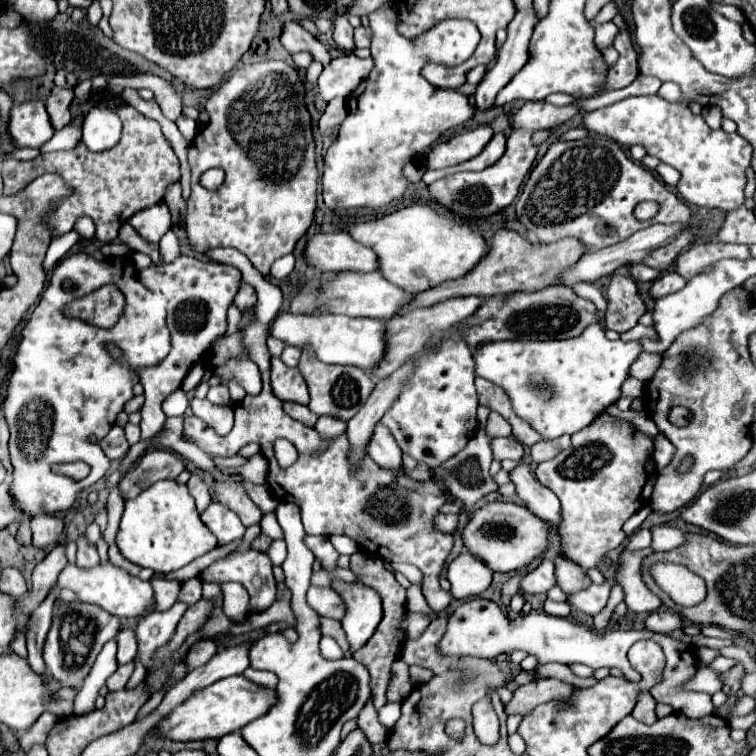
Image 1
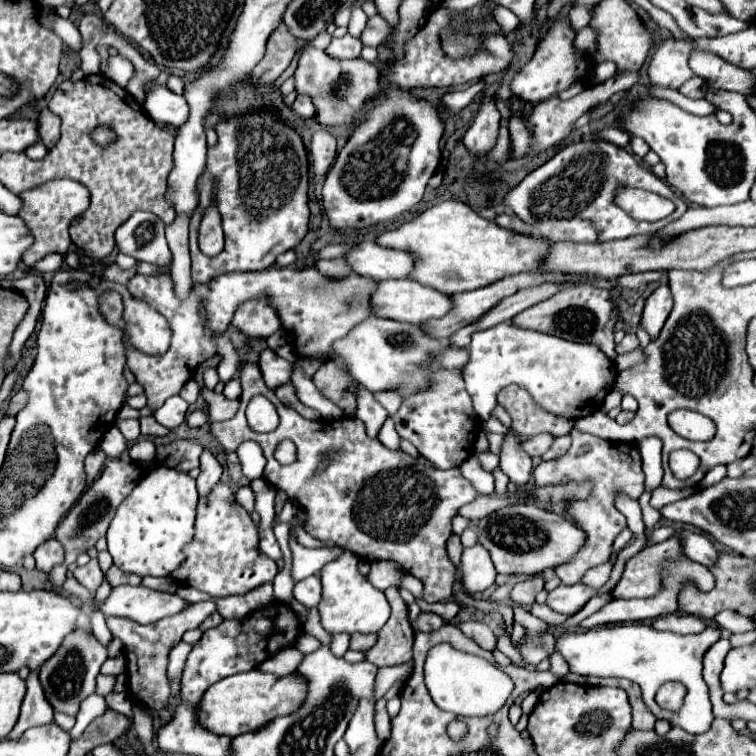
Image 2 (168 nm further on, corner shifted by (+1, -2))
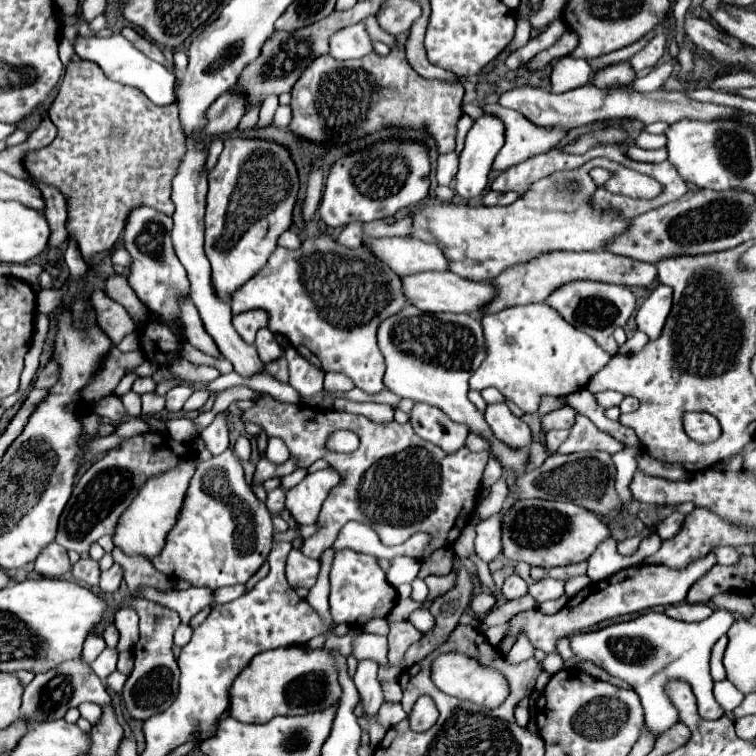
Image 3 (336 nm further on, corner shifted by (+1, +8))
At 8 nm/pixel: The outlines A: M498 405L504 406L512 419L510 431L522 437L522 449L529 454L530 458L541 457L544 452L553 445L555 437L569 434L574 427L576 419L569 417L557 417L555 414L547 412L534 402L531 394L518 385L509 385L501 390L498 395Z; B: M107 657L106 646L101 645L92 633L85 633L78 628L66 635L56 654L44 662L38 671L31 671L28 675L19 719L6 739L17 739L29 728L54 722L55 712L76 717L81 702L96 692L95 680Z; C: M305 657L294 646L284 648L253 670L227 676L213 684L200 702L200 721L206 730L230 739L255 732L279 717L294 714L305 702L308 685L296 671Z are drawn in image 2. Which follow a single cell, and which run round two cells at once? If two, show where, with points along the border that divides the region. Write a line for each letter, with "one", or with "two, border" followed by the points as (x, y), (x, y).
A: two, border (554, 437), (550, 433), (542, 432), (522, 439)
B: two, border (38, 671), (38, 682), (43, 690), (44, 697), (54, 712)
C: two, border (257, 669), (272, 672), (279, 676), (295, 671)

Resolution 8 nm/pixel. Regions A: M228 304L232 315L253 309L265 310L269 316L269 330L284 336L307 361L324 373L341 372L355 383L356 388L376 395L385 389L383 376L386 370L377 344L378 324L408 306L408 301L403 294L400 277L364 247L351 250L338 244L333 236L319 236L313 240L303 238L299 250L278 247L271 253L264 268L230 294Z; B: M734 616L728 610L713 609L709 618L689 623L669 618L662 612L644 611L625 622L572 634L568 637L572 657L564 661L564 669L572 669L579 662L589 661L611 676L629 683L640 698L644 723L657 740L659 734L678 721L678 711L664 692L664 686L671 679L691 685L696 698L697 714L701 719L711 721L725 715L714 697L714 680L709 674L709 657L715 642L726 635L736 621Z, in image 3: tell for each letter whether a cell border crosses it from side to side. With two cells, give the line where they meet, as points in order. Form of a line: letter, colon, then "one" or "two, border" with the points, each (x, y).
A: one
B: one

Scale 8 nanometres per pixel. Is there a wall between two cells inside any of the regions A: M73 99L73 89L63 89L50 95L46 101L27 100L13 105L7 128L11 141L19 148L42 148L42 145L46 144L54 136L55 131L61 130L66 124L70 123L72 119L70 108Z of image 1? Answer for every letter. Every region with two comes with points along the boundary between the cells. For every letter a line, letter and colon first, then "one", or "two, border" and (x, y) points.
A: two, border (45, 101), (45, 110), (55, 130)

